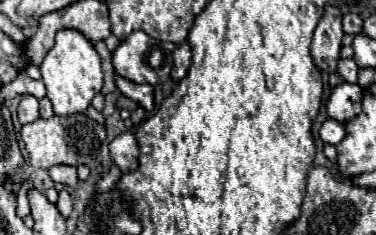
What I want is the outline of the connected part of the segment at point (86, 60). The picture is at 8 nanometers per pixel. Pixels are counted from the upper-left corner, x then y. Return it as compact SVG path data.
M61 29L55 35L55 45L45 55L43 63L39 65L41 81L47 87L47 97L53 103L55 115L71 115L71 113L85 113L91 105L91 99L103 87L103 73L101 61L93 47L93 43L77 29Z

